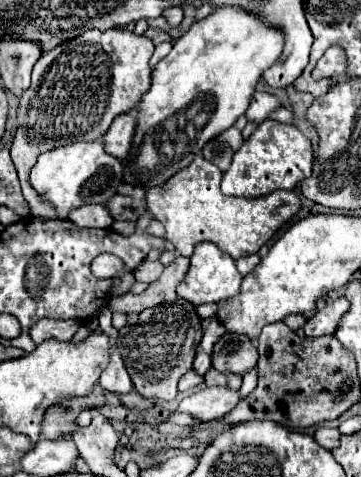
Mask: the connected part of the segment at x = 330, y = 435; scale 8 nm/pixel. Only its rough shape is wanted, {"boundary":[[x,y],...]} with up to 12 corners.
{"boundary":[[320,427],[314,439],[332,451],[340,445],[340,431]]}

